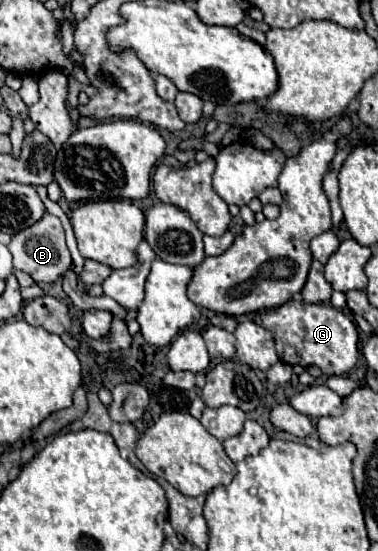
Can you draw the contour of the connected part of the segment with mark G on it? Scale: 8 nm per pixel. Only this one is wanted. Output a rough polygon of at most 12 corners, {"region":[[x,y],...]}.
{"region":[[301,299],[263,313],[281,361],[345,375],[357,327]]}

